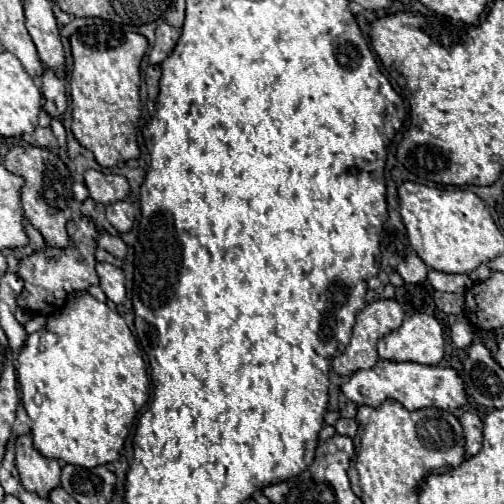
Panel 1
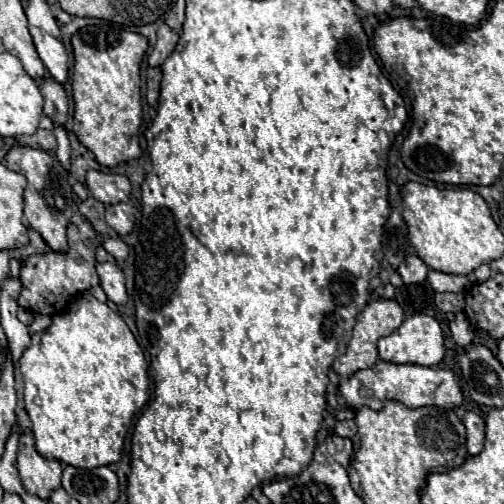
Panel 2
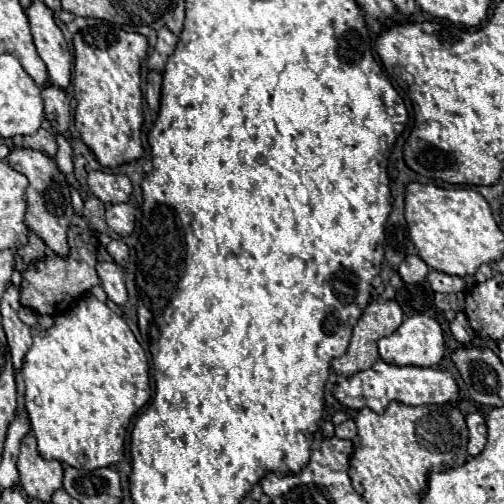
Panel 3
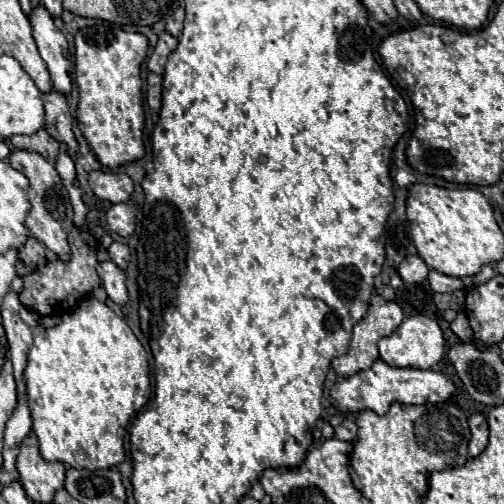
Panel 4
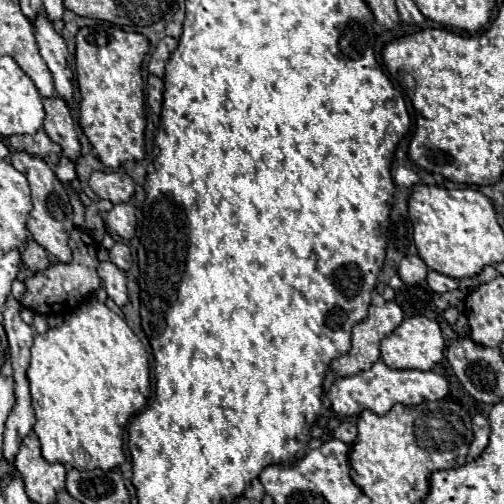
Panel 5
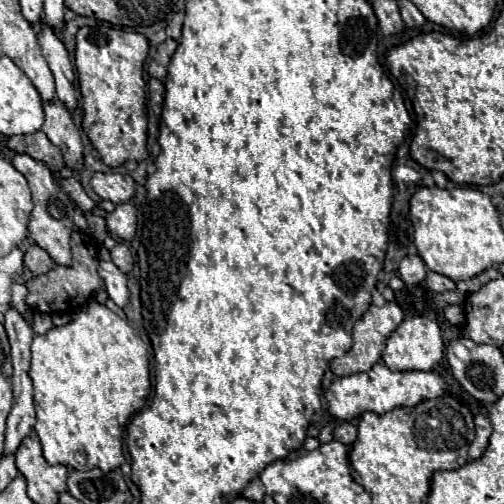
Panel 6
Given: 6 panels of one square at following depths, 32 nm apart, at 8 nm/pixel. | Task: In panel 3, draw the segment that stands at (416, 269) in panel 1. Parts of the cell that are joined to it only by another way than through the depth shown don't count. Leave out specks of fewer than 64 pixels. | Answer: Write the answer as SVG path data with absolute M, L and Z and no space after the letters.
M410 254L404 258L404 262L400 264L398 268L402 280L406 284L412 284L412 282L424 282L426 280L426 274L428 274L428 266L424 264L424 260L416 254Z

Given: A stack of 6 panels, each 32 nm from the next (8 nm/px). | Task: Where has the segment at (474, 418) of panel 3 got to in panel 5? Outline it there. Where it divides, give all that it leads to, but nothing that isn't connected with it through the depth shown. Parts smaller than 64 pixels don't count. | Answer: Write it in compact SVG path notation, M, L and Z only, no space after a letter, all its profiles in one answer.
M476 414L472 418L472 432L474 432L474 440L470 442L470 456L478 458L482 454L482 450L488 446L488 436L490 436L490 424L482 414Z

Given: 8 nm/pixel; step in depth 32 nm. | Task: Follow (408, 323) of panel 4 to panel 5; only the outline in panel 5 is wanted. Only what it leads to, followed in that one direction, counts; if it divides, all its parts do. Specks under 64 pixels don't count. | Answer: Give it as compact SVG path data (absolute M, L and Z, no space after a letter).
M410 316L404 318L402 324L380 342L380 356L390 368L416 368L430 370L444 356L444 338L438 322L426 316Z

